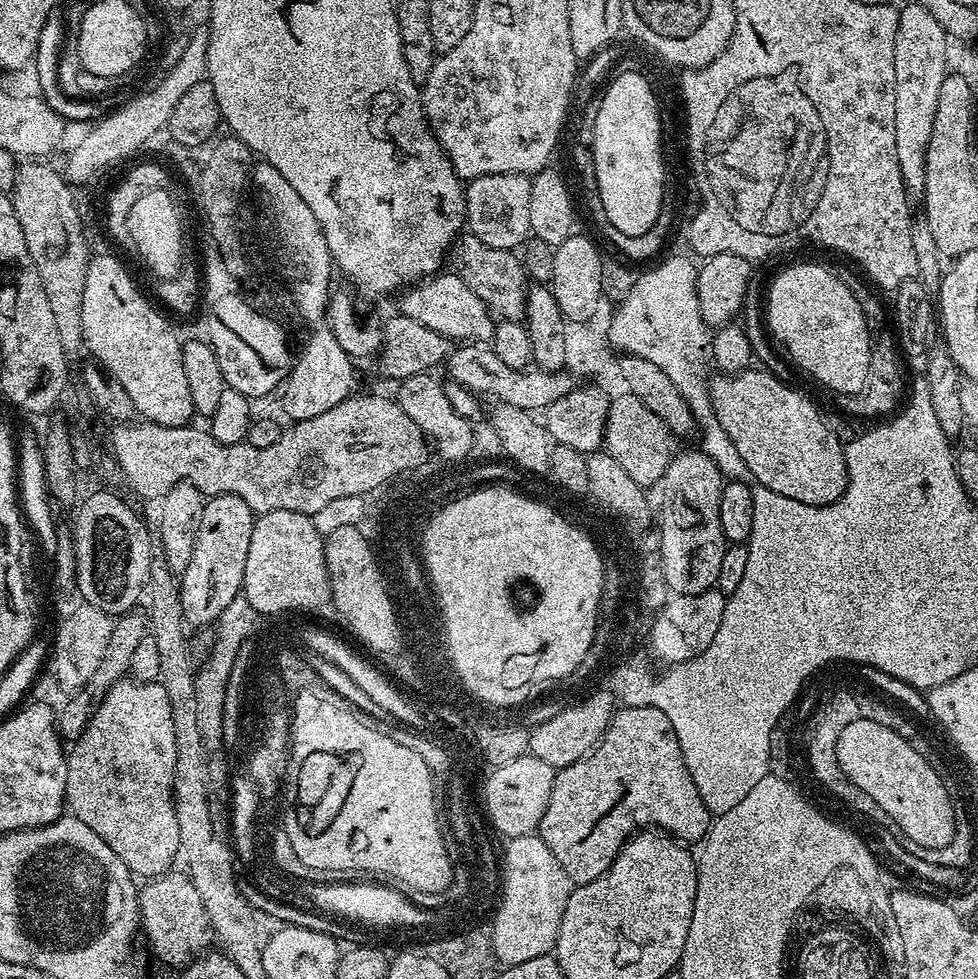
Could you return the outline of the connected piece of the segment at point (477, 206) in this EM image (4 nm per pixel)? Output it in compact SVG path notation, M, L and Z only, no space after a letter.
M486 174L467 181L464 190L464 218L471 235L500 250L516 250L529 239L530 186L532 176L522 174Z

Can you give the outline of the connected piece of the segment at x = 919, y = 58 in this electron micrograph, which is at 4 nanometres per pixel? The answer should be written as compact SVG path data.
M915 2L900 8L898 34L894 38L894 142L898 145L898 170L902 173L904 188L911 197L923 195L925 188L926 152L930 134L934 134L934 110L938 110L938 94L942 82L950 74L950 38L938 26L938 18Z

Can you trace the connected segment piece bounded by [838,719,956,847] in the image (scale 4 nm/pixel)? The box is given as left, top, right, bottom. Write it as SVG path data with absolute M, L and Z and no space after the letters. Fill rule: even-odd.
M855 720L842 730L842 738L838 738L838 766L842 766L846 778L850 778L862 794L870 794L870 798L886 810L888 819L904 839L924 847L947 844L952 834L952 820L956 817L944 793L948 784L940 777L941 773L918 754L913 741L871 720Z

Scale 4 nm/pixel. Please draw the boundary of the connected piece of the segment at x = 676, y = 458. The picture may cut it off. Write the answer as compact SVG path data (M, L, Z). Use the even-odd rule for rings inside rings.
M677 451L672 457L670 466L666 466L666 474L660 479L659 491L664 491L660 500L660 562L668 583L669 593L677 596L693 596L710 592L716 588L718 569L722 566L726 541L722 534L718 506L722 506L722 490L726 477L718 470L718 466L704 452Z

